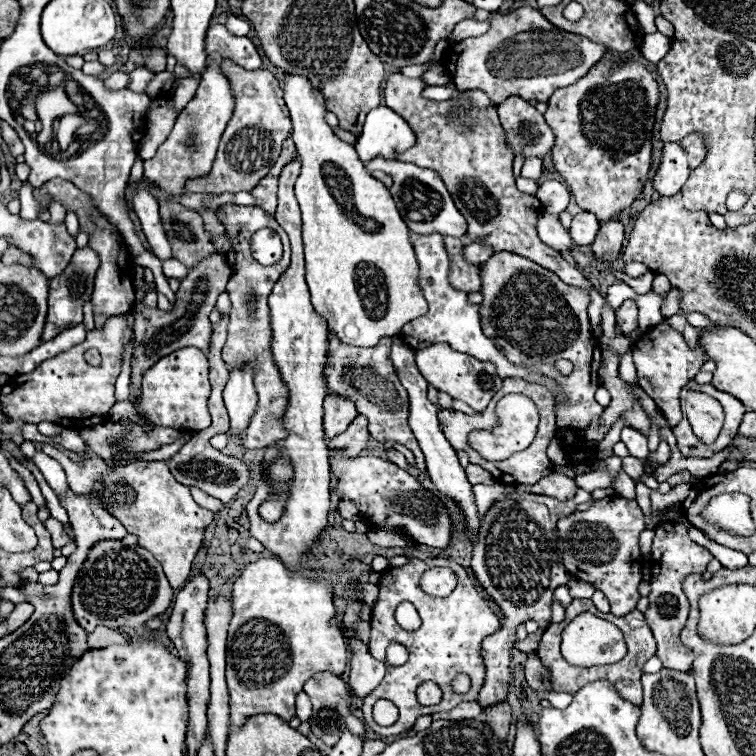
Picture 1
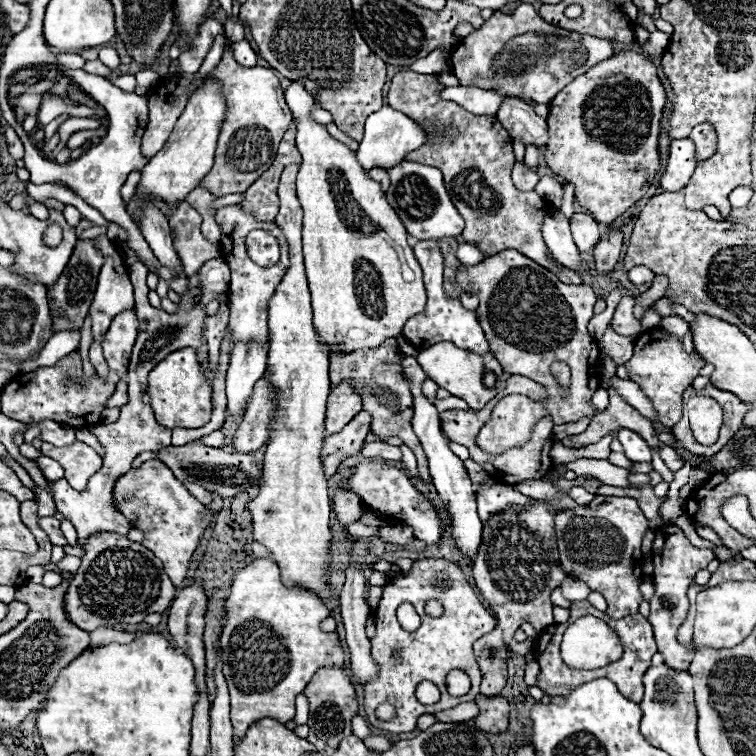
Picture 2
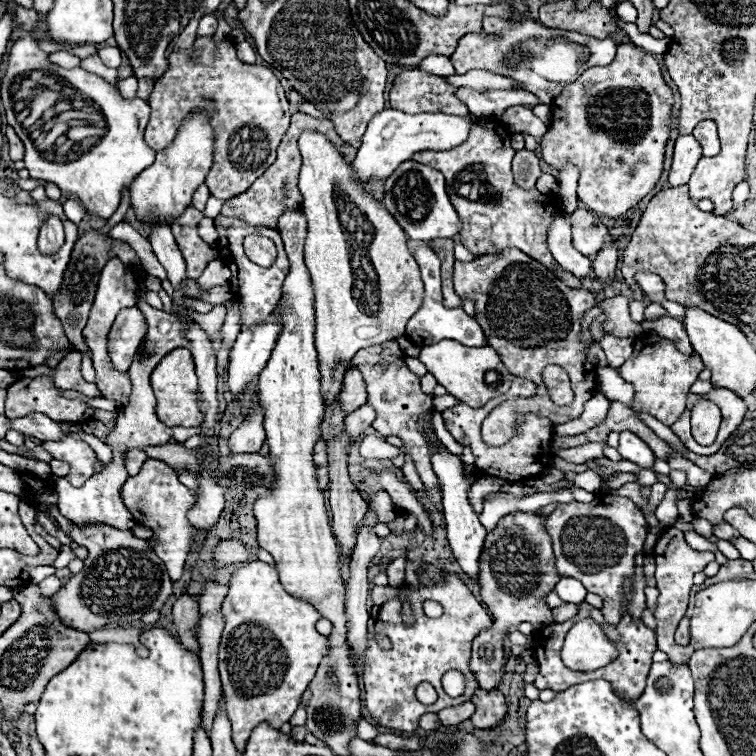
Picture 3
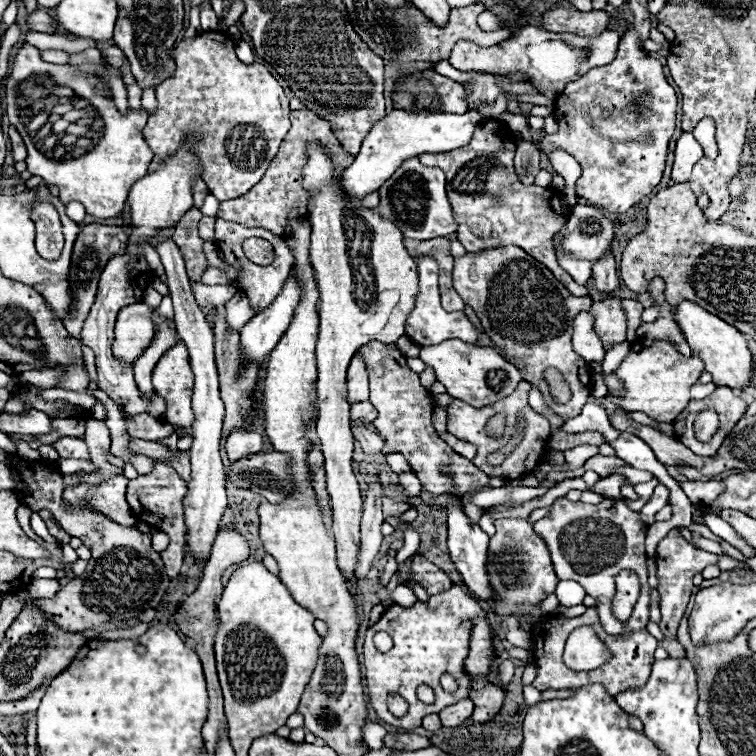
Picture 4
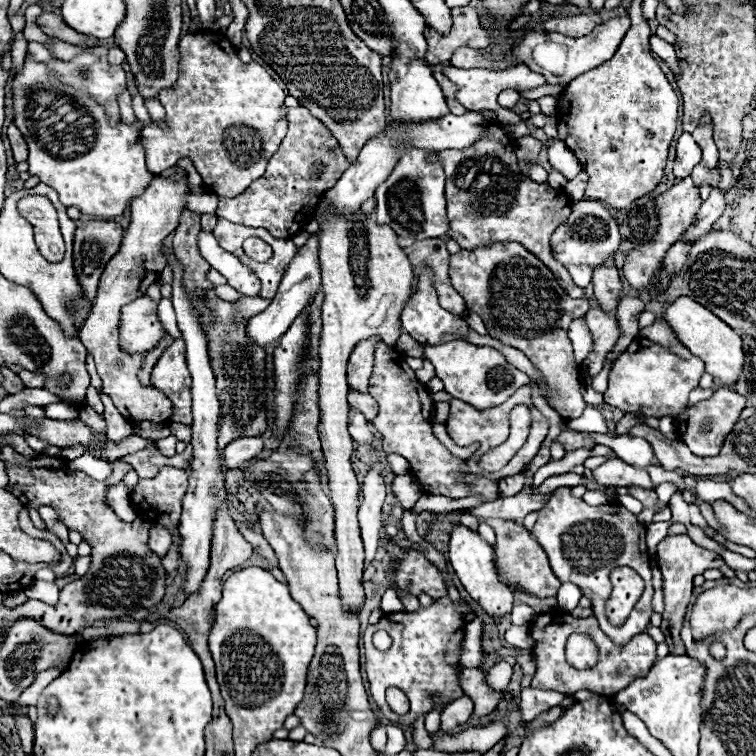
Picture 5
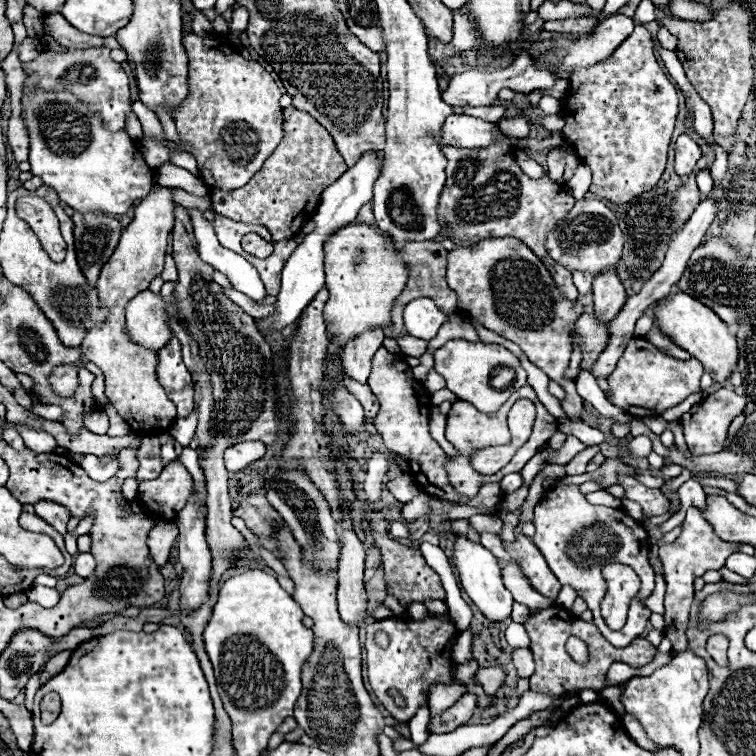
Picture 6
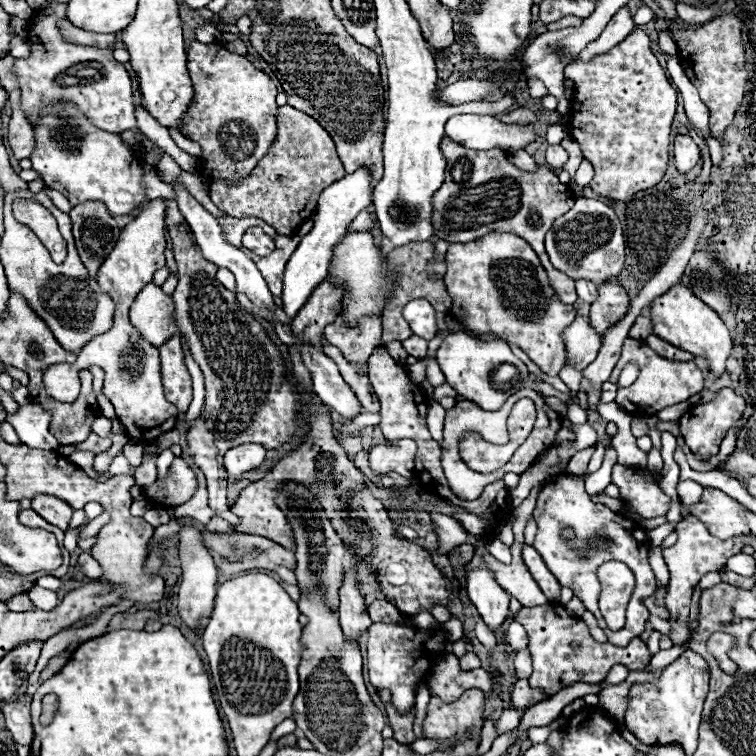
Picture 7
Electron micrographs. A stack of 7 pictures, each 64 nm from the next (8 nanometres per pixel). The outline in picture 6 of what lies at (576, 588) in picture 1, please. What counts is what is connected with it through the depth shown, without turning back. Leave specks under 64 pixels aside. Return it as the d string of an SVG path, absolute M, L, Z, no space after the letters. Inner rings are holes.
M562 586L560 596L556 598L556 604L562 606L562 608L570 608L570 604L574 602L574 598L576 598L576 592L570 586Z

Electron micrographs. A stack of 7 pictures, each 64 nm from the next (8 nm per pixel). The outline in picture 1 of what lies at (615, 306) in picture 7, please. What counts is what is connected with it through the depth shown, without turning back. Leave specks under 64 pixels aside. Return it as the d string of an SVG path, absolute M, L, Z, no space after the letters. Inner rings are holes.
M610 220L604 222L598 230L598 236L592 244L594 250L594 258L600 262L614 262L620 254L624 242L624 226L618 220Z

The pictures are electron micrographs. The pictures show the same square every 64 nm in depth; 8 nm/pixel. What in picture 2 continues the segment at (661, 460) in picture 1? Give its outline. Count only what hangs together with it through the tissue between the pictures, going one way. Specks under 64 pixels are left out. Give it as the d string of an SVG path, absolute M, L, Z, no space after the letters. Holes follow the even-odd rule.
M666 444L660 448L660 458L666 462L666 466L668 466L672 472L680 470L680 468L686 464L686 462L684 462L670 446L666 446Z

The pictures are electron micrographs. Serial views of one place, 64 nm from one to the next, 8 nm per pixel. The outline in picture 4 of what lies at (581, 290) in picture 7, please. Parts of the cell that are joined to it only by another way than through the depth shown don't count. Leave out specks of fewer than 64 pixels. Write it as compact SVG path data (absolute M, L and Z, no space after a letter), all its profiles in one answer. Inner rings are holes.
M558 256L558 262L580 286L586 286L586 282L590 280L592 262L588 262L588 260L574 260L570 256Z

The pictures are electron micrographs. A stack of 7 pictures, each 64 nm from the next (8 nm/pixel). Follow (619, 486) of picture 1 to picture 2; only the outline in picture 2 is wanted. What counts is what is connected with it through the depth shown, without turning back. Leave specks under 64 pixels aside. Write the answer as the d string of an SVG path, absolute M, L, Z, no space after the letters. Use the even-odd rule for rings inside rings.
M576 460L576 462L568 462L566 470L574 470L576 474L594 476L602 484L612 484L612 486L620 486L620 488L630 486L628 472L624 468L610 464L608 460Z

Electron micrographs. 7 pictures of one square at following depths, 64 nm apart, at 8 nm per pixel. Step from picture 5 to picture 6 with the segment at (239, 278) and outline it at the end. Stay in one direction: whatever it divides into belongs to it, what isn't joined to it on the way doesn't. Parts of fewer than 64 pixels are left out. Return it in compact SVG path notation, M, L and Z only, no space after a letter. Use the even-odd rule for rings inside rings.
M186 208L186 210L192 220L192 226L194 226L200 258L204 262L212 264L216 270L224 272L236 290L244 292L248 298L252 298L256 302L262 302L268 294L266 294L264 282L260 280L258 270L244 256L224 248L218 242L214 222L206 220L202 210L198 210L198 208Z

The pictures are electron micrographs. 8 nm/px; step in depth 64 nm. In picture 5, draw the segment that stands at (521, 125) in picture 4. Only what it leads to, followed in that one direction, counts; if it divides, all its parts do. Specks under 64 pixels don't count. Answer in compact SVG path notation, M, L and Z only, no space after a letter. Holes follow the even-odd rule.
M516 64L512 68L504 68L504 70L486 70L486 68L470 68L470 70L464 70L464 68L454 68L454 66L446 66L444 70L444 76L448 76L448 80L452 80L458 88L456 92L456 100L466 108L466 110L494 110L500 115L501 123L517 124L522 122L520 115L512 112L509 109L503 108L498 104L498 94L504 90L504 88L512 88L512 90L532 90L536 86L544 86L546 80L544 76L528 70L526 64Z

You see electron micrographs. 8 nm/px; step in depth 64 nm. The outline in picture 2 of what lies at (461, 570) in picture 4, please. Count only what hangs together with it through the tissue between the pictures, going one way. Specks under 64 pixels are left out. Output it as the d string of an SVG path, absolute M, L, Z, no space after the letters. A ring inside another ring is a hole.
M400 354L402 358L402 370L404 374L408 376L410 380L410 388L412 388L412 394L414 394L414 418L412 418L412 426L414 426L414 432L418 434L420 442L422 442L422 448L428 456L428 464L430 464L430 474L432 474L432 482L442 498L442 502L446 504L448 508L448 518L450 518L450 524L452 524L452 536L454 536L454 542L460 550L462 556L474 560L476 558L476 548L480 546L480 540L482 540L482 522L478 518L478 512L476 512L476 496L474 496L474 486L466 474L466 468L462 464L462 460L458 456L454 456L444 440L444 436L440 434L440 420L438 420L438 410L434 408L434 404L430 404L422 390L420 390L420 384L424 382L426 374L424 370L420 368L420 364L416 362L416 358L412 356L404 356Z

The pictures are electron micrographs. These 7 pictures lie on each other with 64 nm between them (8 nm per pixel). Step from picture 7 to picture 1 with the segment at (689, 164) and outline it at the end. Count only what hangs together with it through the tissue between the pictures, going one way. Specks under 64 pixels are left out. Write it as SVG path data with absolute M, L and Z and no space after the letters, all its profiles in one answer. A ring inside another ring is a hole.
M666 142L662 152L662 164L654 176L654 190L660 196L678 194L686 184L692 168L688 166L688 154L680 142Z

